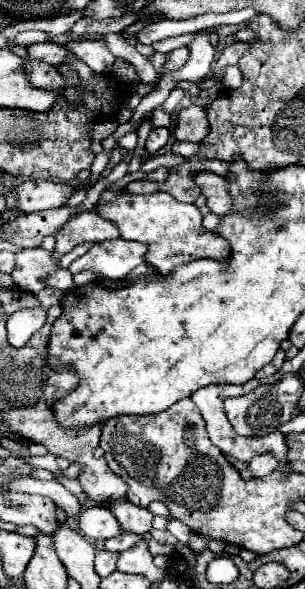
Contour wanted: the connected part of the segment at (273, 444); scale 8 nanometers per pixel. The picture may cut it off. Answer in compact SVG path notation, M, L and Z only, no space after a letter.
M251 379L251 381L245 383L245 385L211 385L211 387L203 387L203 389L195 391L195 393L191 395L191 401L199 407L203 419L205 419L205 423L207 423L209 439L211 439L213 445L217 445L225 455L231 455L231 457L235 457L235 459L247 463L251 457L255 457L255 455L259 455L259 453L273 453L273 455L277 455L279 463L285 465L285 463L287 463L287 445L285 445L285 435L283 435L283 433L273 431L273 433L267 433L267 435L263 435L263 437L239 437L239 435L231 429L231 425L229 425L229 421L227 421L227 415L225 415L225 411L223 411L223 399L225 399L225 397L229 397L229 395L243 395L243 393L255 389L257 385L259 385L257 379Z

